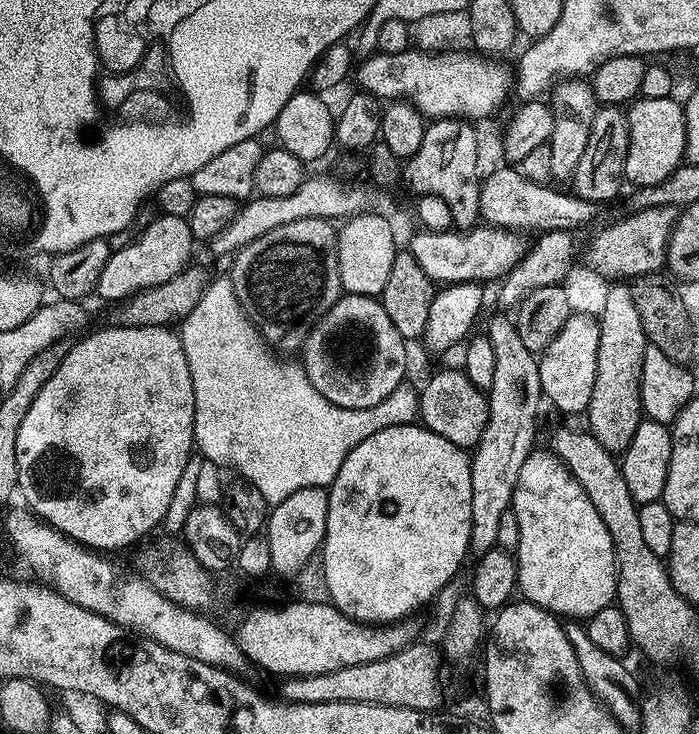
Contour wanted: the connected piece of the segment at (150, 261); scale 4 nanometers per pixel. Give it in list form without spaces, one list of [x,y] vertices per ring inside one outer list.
[[[157,215],[157,220],[152,220],[140,232],[140,237],[133,244],[128,244],[125,248],[120,248],[109,255],[106,266],[102,266],[102,272],[96,283],[96,292],[102,299],[107,302],[115,302],[132,296],[136,292],[141,292],[143,288],[150,286],[158,286],[162,282],[166,282],[170,278],[174,278],[178,273],[189,267],[190,260],[188,258],[192,254],[192,244],[194,245],[194,237],[187,219],[182,216],[165,216]]]

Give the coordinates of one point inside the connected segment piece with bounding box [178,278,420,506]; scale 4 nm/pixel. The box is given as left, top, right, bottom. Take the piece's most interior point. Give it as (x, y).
(252, 413)

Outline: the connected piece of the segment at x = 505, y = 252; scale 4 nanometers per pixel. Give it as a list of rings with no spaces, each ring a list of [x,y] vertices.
[[[477,226],[467,230],[420,230],[417,233],[410,245],[412,257],[418,266],[422,266],[422,270],[426,270],[428,277],[440,286],[474,284],[484,280],[499,281],[514,270],[526,253],[525,237],[502,228]]]

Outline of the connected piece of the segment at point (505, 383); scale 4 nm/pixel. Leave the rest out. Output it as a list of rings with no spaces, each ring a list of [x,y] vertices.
[[[511,319],[496,320],[486,329],[486,335],[494,351],[494,375],[486,392],[486,428],[470,458],[472,464],[469,553],[476,558],[484,556],[497,545],[499,520],[511,507],[519,471],[536,446],[536,418],[543,399],[539,361],[535,353],[523,345],[515,323]]]

